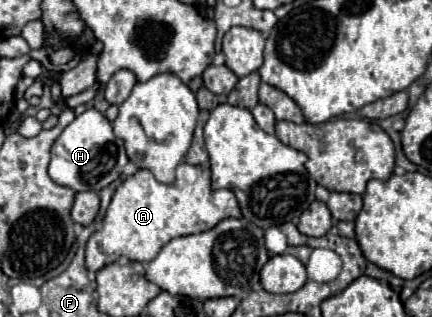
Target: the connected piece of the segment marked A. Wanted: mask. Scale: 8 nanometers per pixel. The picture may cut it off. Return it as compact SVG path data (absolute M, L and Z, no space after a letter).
M179 164L173 184L161 184L149 170L137 170L117 186L101 230L93 232L87 242L85 266L87 270L97 272L121 256L137 262L149 262L169 240L205 232L225 218L239 216L239 204L231 190L211 190L211 172L207 164Z

